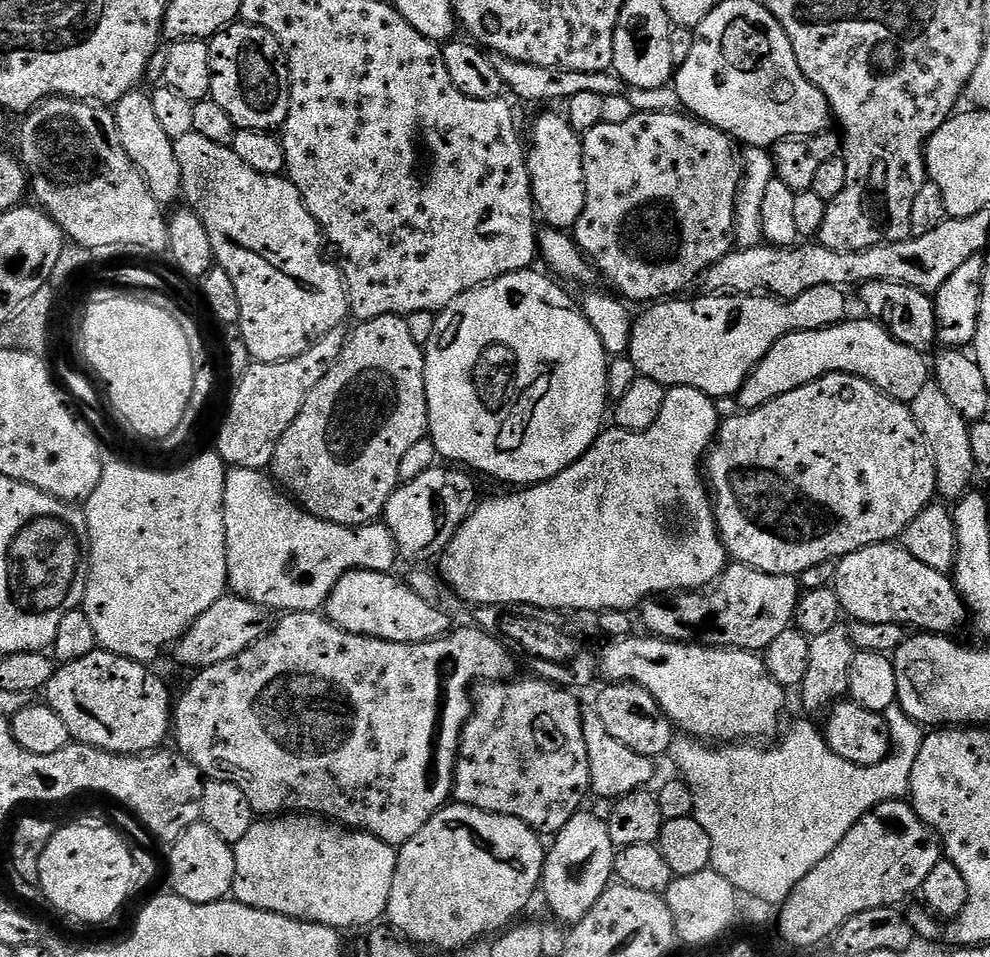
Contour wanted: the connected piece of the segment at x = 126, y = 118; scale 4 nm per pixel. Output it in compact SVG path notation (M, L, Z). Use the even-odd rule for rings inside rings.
M137 90L126 94L114 106L118 138L122 138L122 146L126 146L126 154L134 162L134 166L142 174L150 194L162 206L169 206L182 196L182 166L178 162L178 154L170 134L162 130L158 117L154 111L151 95L144 90Z

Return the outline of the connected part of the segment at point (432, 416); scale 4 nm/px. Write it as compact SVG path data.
M525 270L506 274L490 281L480 288L463 292L454 302L450 302L436 317L434 334L424 348L424 377L426 378L426 402L428 403L428 436L434 442L437 457L441 461L463 466L473 473L485 472L496 480L505 480L508 486L531 486L543 480L552 480L559 472L566 470L600 435L604 424L604 411L609 411L608 362L609 354L598 336L598 330L584 316L583 307L578 306L563 292L561 285L551 275L543 271Z

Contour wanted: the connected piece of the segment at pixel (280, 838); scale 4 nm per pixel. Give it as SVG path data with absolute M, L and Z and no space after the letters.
M281 814L275 818L257 819L250 826L246 838L234 847L236 881L232 891L235 899L246 906L277 912L295 920L309 920L311 924L325 924L337 930L367 929L388 911L397 849L368 832L357 832L335 822L325 822L315 814Z

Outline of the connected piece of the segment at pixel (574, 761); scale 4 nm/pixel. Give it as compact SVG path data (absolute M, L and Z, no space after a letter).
M509 678L503 682L484 682L479 685L478 692L484 696L512 696L512 700L508 700L505 704L495 704L494 701L488 700L484 705L479 705L478 712L481 716L475 717L471 726L465 727L464 735L460 737L460 755L456 758L456 782L454 785L455 803L465 804L471 808L478 810L486 810L493 812L499 816L509 816L510 818L518 818L522 822L529 824L535 832L539 832L541 837L552 838L557 832L562 830L562 826L566 826L566 822L570 822L570 818L574 818L574 814L581 811L585 807L584 799L590 796L592 792L592 774L590 772L590 754L588 753L588 743L586 742L586 734L584 733L584 712L580 704L575 700L573 693L565 687L557 684L548 683L543 678L537 680L516 680L517 678Z

